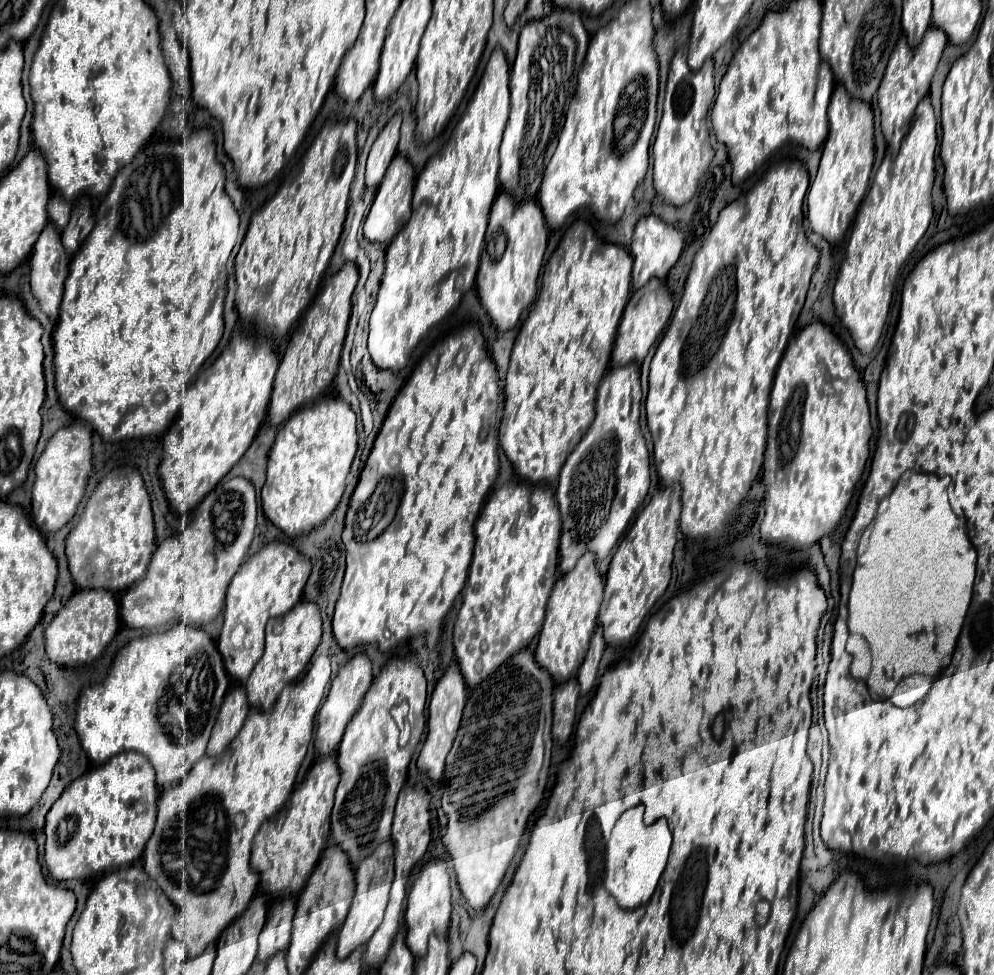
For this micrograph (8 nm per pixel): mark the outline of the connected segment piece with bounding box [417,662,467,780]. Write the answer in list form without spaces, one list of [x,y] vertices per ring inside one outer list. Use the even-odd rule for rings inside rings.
[[[453,662],[447,672],[441,676],[441,680],[437,682],[431,702],[429,702],[429,720],[427,720],[427,738],[423,742],[423,748],[419,752],[417,758],[417,768],[421,772],[425,772],[431,780],[439,780],[443,776],[445,770],[445,758],[447,752],[451,750],[451,744],[457,736],[459,724],[461,724],[461,716],[463,716],[463,708],[467,702],[467,690],[465,690],[465,680],[461,676],[461,670],[457,666],[457,662]]]

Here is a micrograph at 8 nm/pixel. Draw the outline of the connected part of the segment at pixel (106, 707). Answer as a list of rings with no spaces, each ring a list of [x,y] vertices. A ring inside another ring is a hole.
[[[173,626],[167,632],[131,640],[115,656],[115,662],[103,684],[85,688],[81,692],[81,700],[77,702],[77,734],[81,736],[81,744],[89,758],[97,764],[103,764],[115,754],[127,750],[145,754],[157,772],[157,786],[171,788],[185,778],[185,774],[193,768],[193,764],[201,756],[205,756],[207,740],[227,688],[229,676],[223,666],[223,658],[215,648],[215,642],[209,638],[209,634],[191,626]],[[177,668],[179,668],[179,696],[173,696],[173,712],[159,712],[157,704],[171,690],[173,674]]]

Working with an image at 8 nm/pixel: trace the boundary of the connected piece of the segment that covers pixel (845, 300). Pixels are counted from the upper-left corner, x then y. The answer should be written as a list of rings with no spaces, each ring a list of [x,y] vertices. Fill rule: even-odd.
[[[927,98],[917,106],[915,122],[901,144],[899,156],[893,162],[891,180],[887,188],[881,192],[871,190],[871,194],[861,202],[855,226],[847,242],[847,254],[837,276],[833,302],[837,316],[841,318],[843,326],[851,332],[855,346],[863,354],[871,354],[875,350],[891,308],[897,272],[907,260],[907,256],[913,252],[917,242],[923,238],[933,218],[931,188],[935,180],[935,126],[937,120],[933,114],[933,106]],[[873,194],[879,194],[879,198]]]

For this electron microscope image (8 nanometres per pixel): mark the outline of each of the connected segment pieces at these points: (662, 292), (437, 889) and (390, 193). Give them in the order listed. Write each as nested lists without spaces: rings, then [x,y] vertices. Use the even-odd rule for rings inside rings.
[[[649,280],[649,284],[645,284],[645,288],[639,288],[631,296],[631,300],[627,302],[623,318],[619,322],[617,340],[615,340],[615,348],[613,348],[613,354],[611,354],[611,366],[615,368],[615,366],[621,366],[621,364],[629,364],[629,362],[641,364],[643,358],[647,356],[649,348],[655,344],[659,334],[667,326],[671,312],[673,312],[673,300],[671,300],[671,294],[669,294],[669,288],[665,286],[665,282]]]
[[[431,860],[423,866],[419,876],[413,880],[407,900],[405,924],[407,924],[407,946],[415,958],[423,958],[427,952],[429,934],[447,934],[451,922],[451,886],[445,862]]]
[[[397,154],[387,168],[387,174],[377,190],[377,196],[373,200],[371,212],[365,220],[365,238],[379,244],[389,244],[391,238],[409,222],[411,218],[411,198],[413,198],[413,186],[415,186],[415,170],[409,164],[409,160],[401,154]]]

